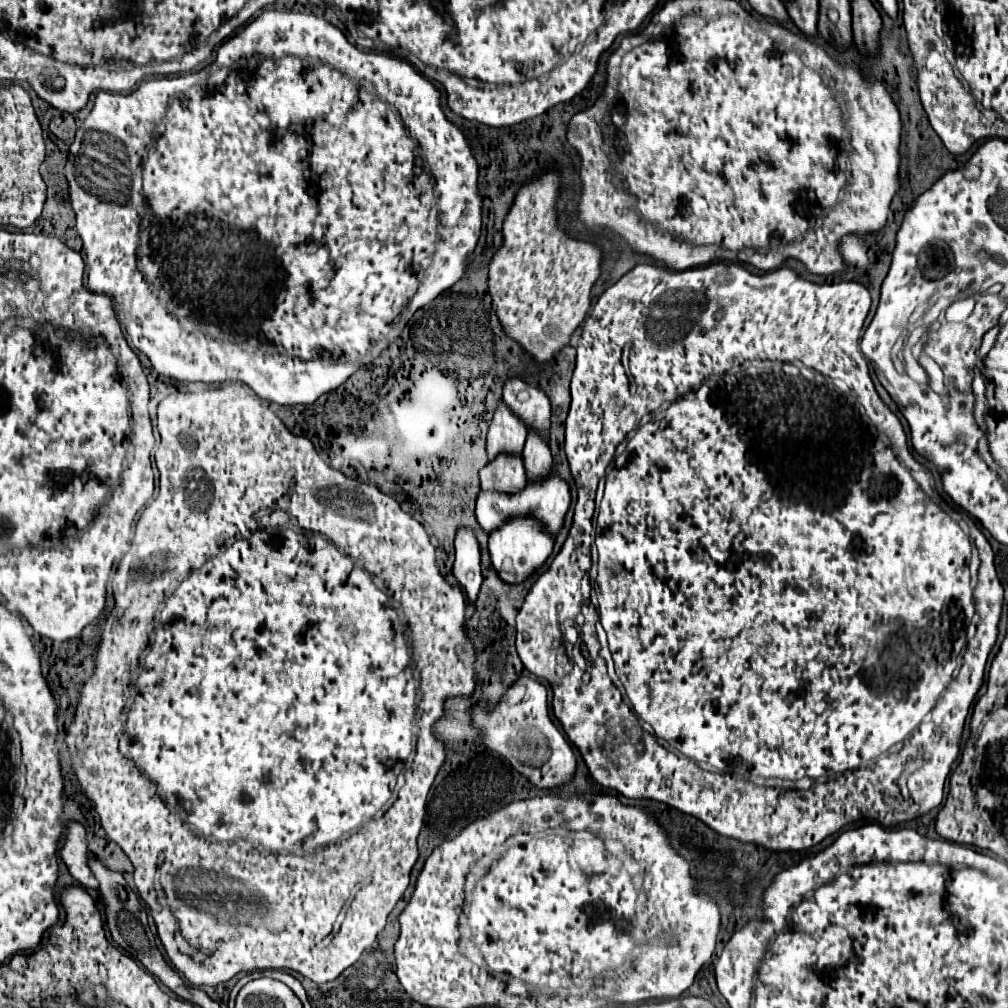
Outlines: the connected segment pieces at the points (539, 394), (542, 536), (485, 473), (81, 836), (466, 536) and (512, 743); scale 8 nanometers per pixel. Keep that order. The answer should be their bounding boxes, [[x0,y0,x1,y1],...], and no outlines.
[[504,379,550,439],[488,517,552,585],[480,455,526,491],[60,823,98,889],[452,529,482,603],[472,677,576,789]]

